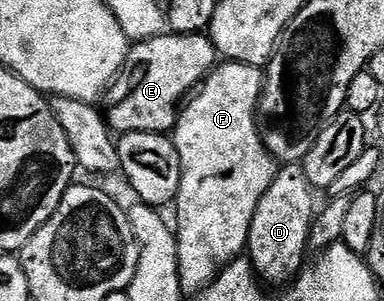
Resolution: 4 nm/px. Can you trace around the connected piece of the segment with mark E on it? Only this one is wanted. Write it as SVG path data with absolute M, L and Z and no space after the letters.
M165 34L133 43L128 50L126 67L110 89L110 96L116 99L116 105L106 112L109 128L116 134L171 133L176 127L178 109L182 101L217 63L217 50L211 39L204 34Z

